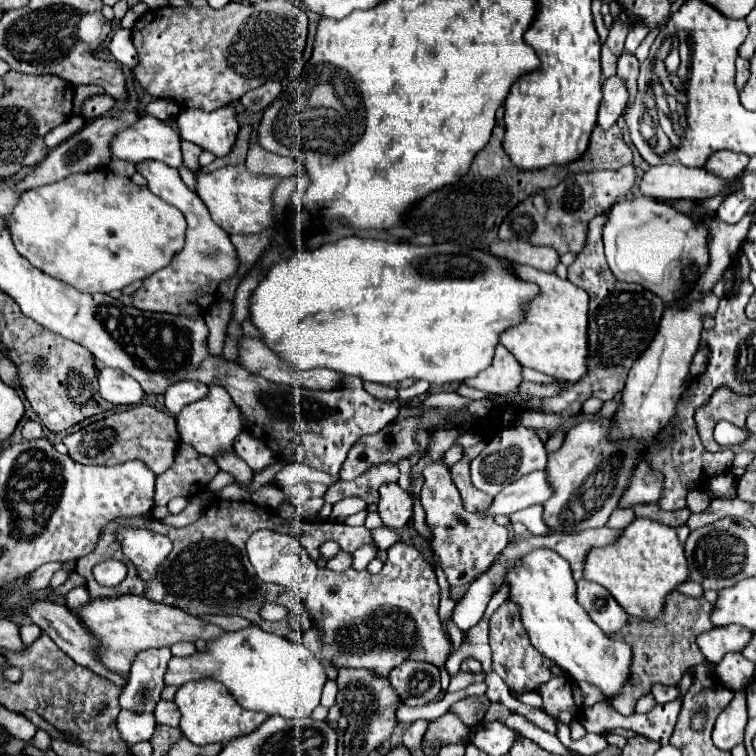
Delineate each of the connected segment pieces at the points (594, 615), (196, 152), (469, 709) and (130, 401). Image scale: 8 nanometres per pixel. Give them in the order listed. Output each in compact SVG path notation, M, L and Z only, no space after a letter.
M578 580L578 602L588 612L592 622L602 628L604 634L614 634L626 626L626 612L622 606L606 592L606 588L598 586L590 580Z
M182 140L182 154L184 154L184 164L186 166L190 166L192 168L192 172L196 172L196 170L200 170L200 164L198 164L198 156L202 154L202 148L198 148L198 146L194 146L194 144L190 144L190 142L186 142L186 140Z
M468 696L456 704L452 704L454 712L458 712L458 716L464 718L466 726L474 726L478 724L478 720L484 718L486 710L490 708L490 700L486 696Z
M102 368L98 374L100 396L114 406L134 406L140 404L144 392L132 376L118 372L114 368Z

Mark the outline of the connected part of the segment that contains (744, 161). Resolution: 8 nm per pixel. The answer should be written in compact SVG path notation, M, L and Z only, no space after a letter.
M720 150L710 158L710 164L706 164L706 170L714 172L716 176L740 176L748 166L748 156L730 152L730 150Z

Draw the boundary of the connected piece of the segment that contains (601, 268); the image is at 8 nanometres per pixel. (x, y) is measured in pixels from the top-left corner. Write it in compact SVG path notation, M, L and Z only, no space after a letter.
M600 214L590 220L588 240L584 250L578 254L576 262L568 266L568 280L590 294L590 316L588 316L588 340L590 340L590 374L578 384L562 384L562 392L554 398L544 398L542 412L554 412L562 416L576 414L584 400L590 396L600 398L602 402L612 400L622 392L626 376L634 360L648 348L652 342L660 316L664 312L664 300L654 292L642 288L640 284L620 282L608 268L604 258L602 228L608 220L608 214Z

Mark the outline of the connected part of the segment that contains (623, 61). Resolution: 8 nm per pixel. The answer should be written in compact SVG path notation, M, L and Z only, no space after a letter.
M624 50L622 56L618 58L618 76L626 80L626 86L628 86L628 92L630 92L630 100L634 100L634 96L636 96L638 66L640 66L640 62L636 60L636 56L628 54L626 50Z

